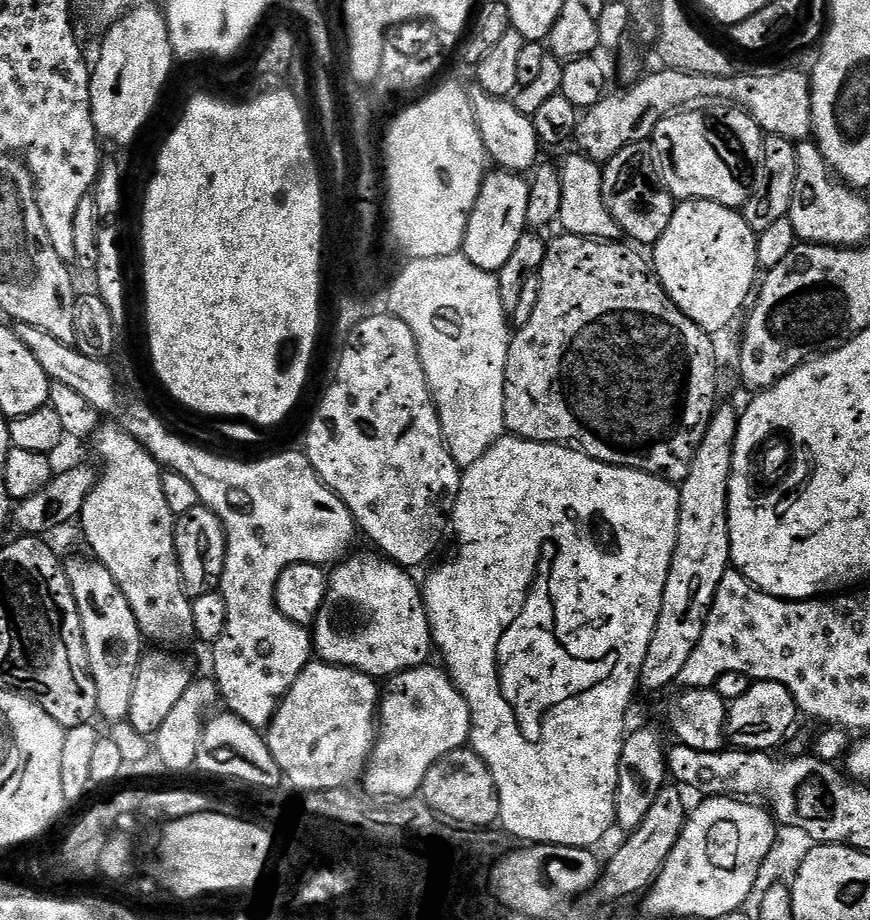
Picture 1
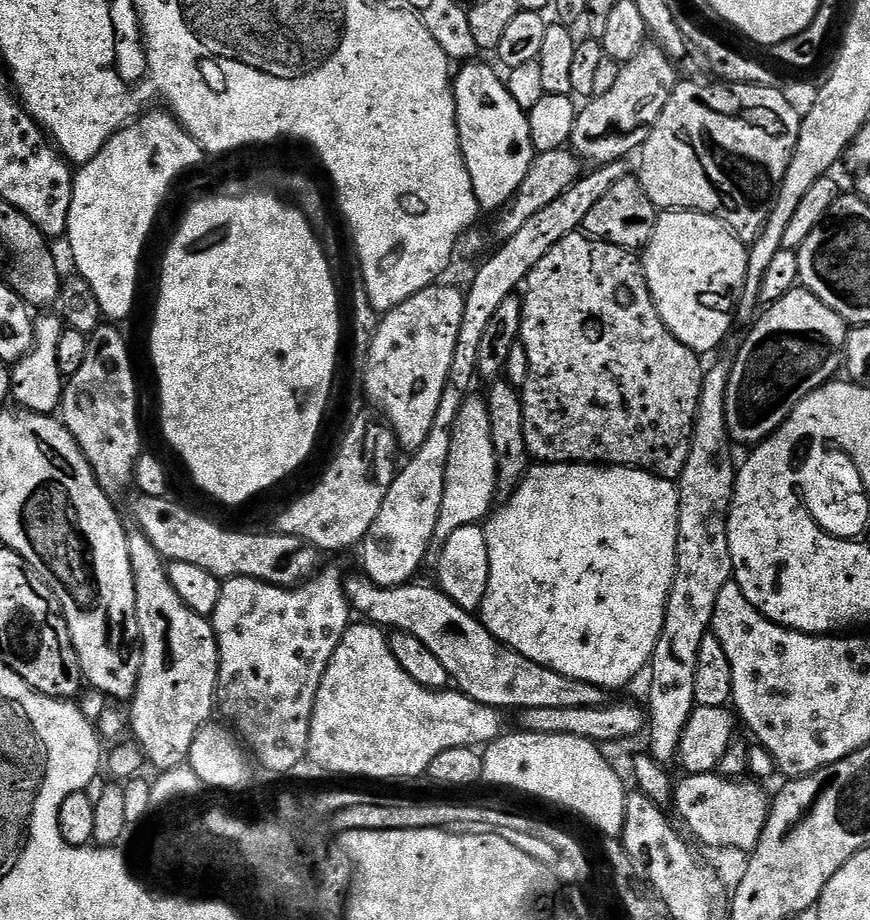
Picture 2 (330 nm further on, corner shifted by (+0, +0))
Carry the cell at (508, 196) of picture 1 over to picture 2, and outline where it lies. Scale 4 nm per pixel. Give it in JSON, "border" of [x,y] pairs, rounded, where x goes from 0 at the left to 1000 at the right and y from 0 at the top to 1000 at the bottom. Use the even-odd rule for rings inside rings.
{"border":[[[538,67],[520,88],[520,104],[524,109],[524,136],[531,172],[538,182],[547,218],[557,232],[569,233],[586,221],[605,185],[609,185],[616,161],[609,150],[607,123],[591,107],[586,107],[580,84],[561,70]]]}

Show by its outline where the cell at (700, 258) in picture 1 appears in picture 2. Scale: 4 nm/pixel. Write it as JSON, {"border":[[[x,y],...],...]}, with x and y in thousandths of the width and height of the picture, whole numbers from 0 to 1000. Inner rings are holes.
{"border":[[[799,228],[763,229],[755,234],[749,258],[738,274],[749,327],[779,372],[802,385],[818,383],[836,367],[841,338],[856,321],[861,271],[825,237]]]}

